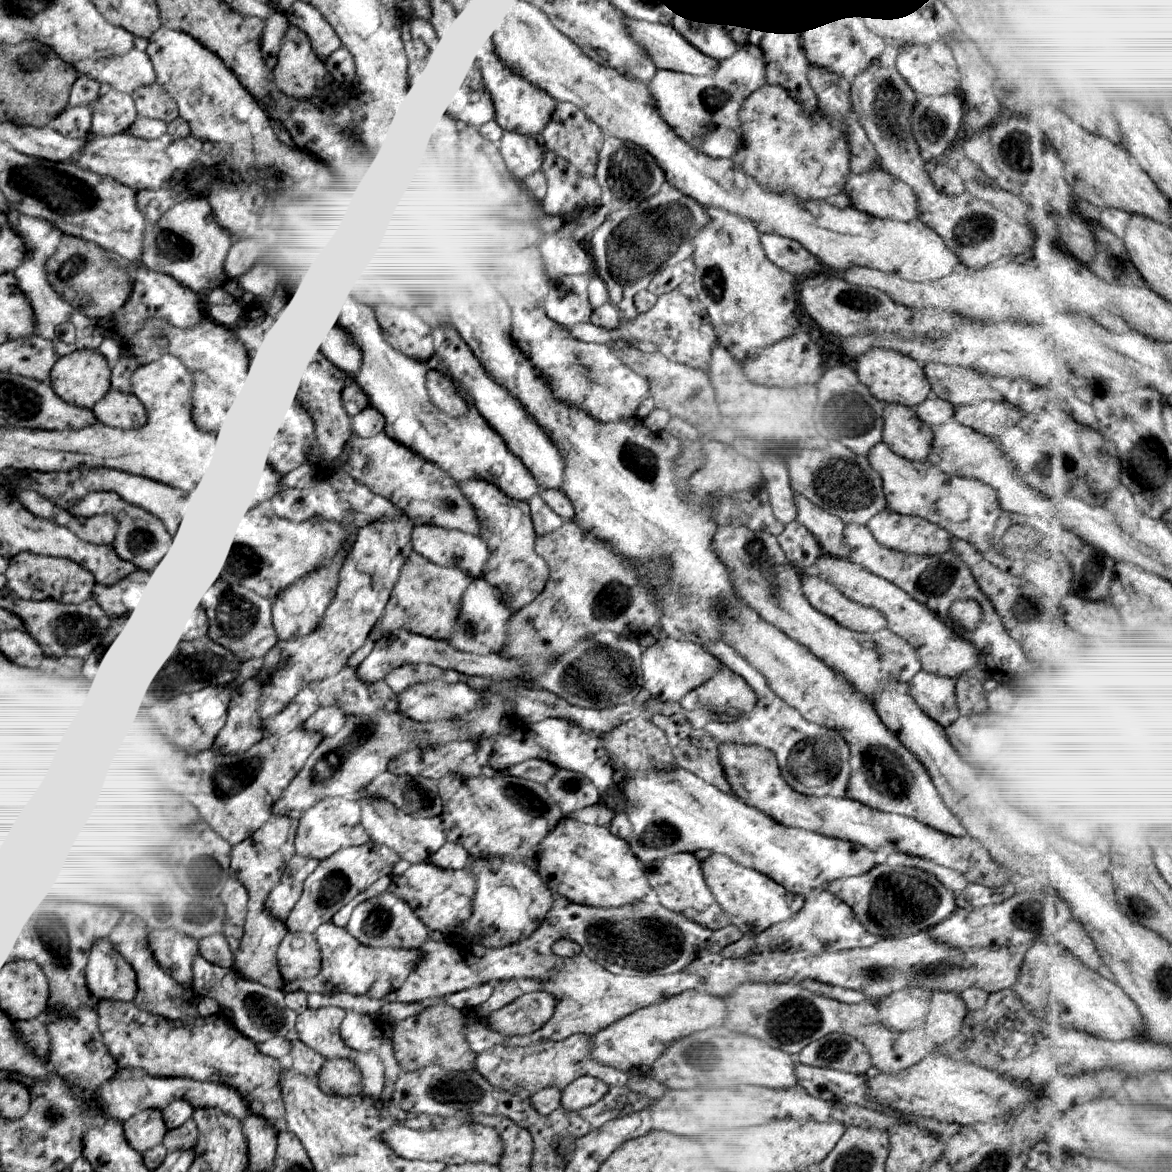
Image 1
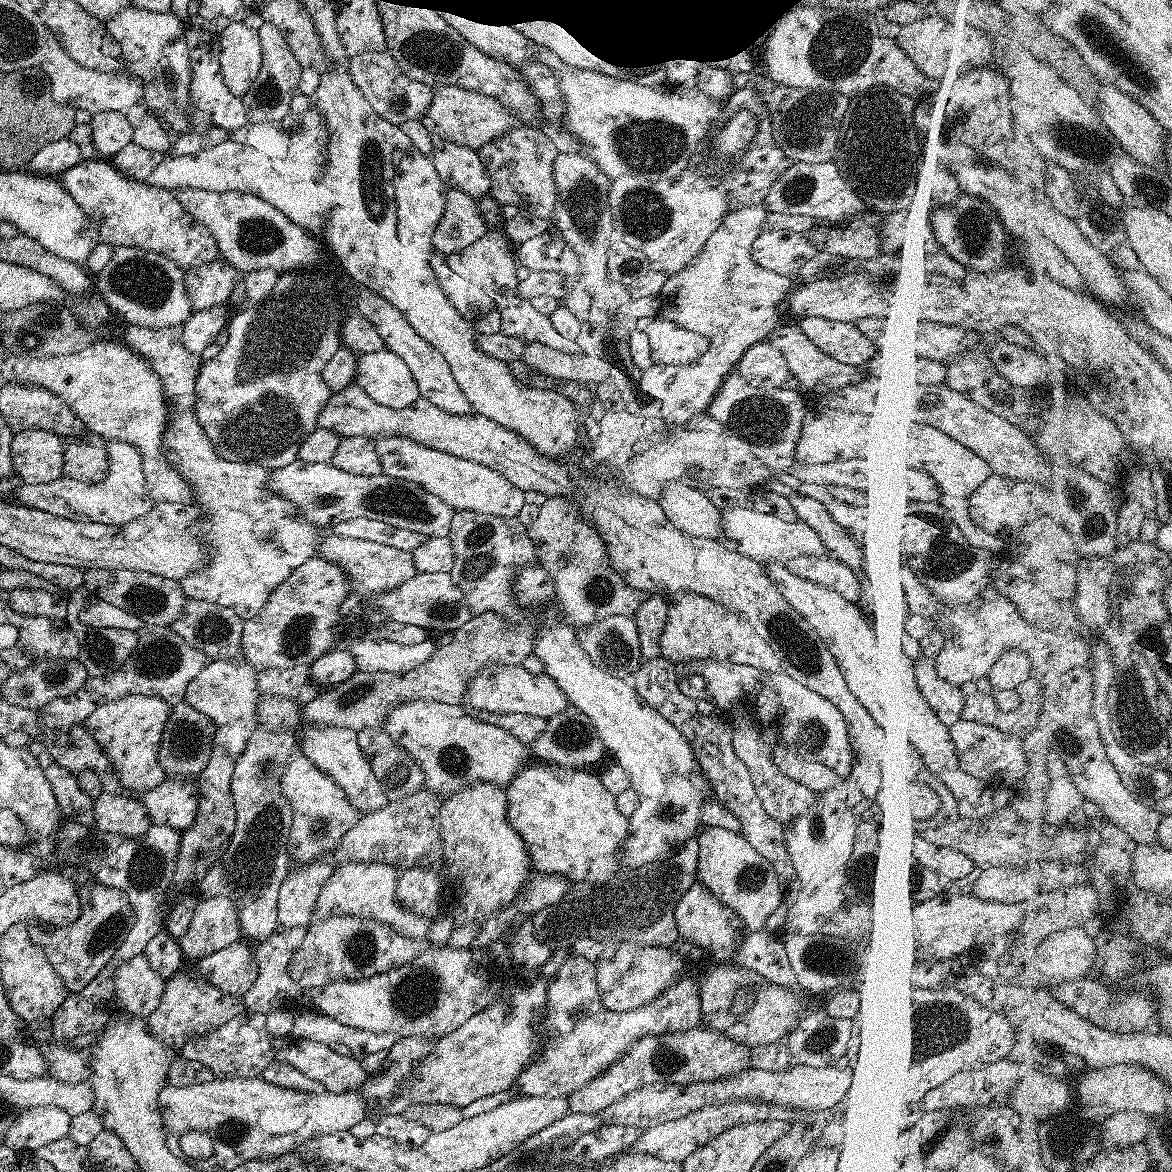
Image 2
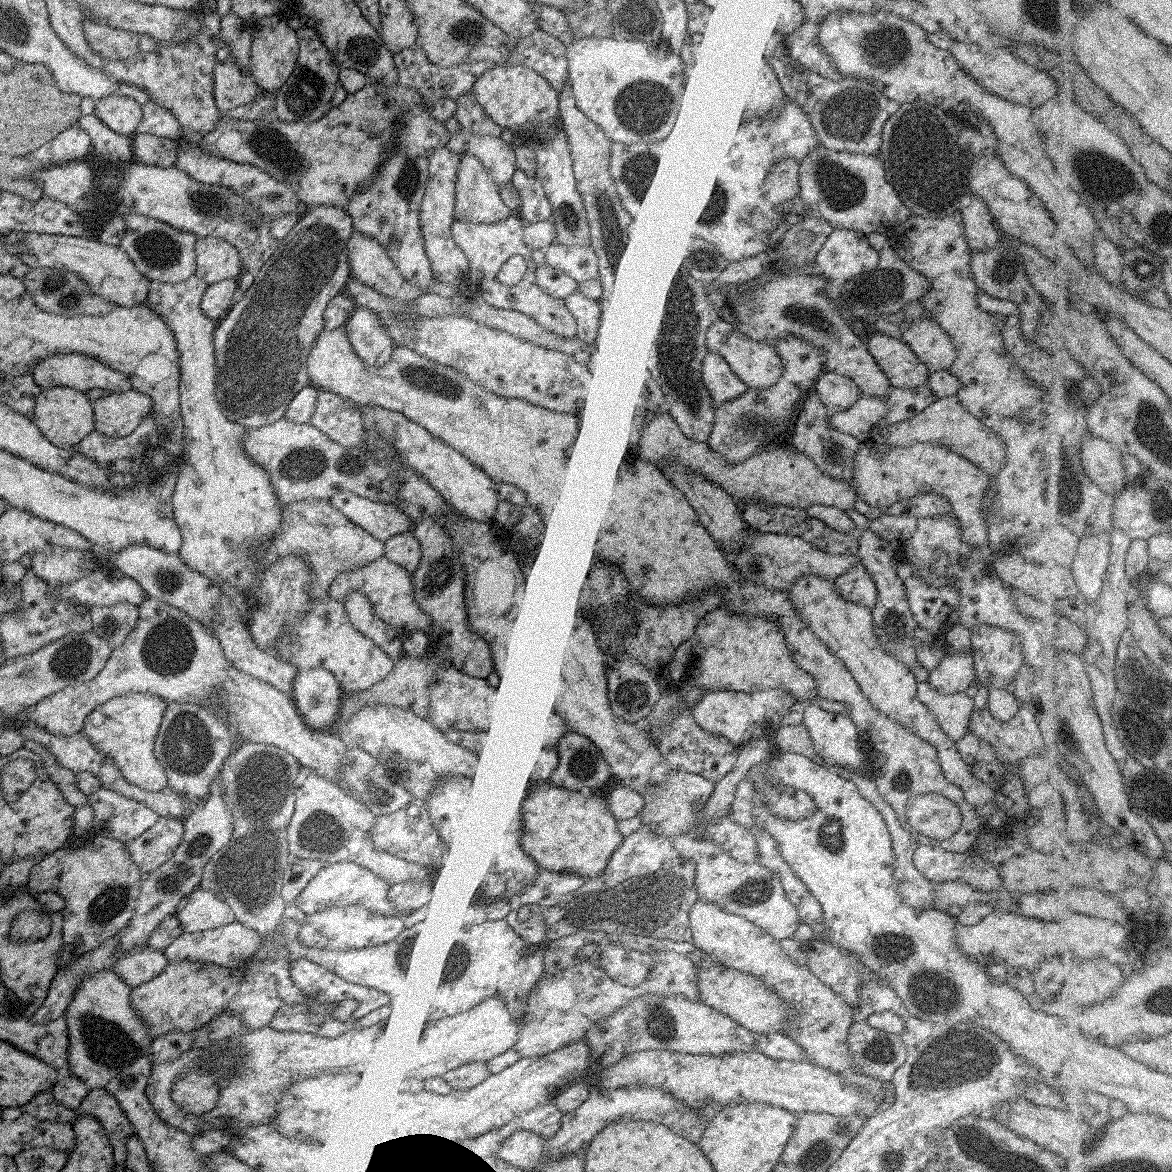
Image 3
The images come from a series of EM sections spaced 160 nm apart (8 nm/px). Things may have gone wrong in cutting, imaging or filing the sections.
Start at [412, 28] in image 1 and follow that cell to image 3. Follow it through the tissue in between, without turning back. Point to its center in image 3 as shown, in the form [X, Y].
[413, 69]

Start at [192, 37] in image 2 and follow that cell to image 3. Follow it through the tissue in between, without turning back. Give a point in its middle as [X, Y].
[231, 88]

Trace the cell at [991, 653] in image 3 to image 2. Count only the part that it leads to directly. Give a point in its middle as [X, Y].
[1010, 671]

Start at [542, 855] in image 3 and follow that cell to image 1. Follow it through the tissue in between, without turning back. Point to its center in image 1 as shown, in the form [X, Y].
[582, 864]

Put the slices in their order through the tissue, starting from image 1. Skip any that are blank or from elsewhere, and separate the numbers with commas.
1, 2, 3

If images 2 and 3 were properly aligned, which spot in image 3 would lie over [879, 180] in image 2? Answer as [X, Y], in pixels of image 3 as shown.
[923, 195]

